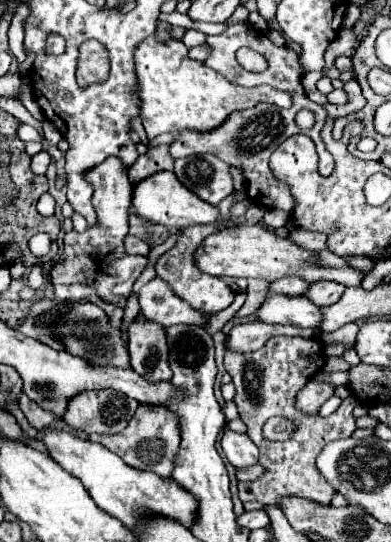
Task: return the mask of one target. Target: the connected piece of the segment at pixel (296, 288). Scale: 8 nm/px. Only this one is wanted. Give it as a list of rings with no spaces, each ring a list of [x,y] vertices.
[[[284,277],[282,281],[274,281],[270,287],[268,287],[268,293],[276,293],[276,295],[302,295],[306,293],[310,285],[306,285],[306,281],[302,281],[300,277]]]

